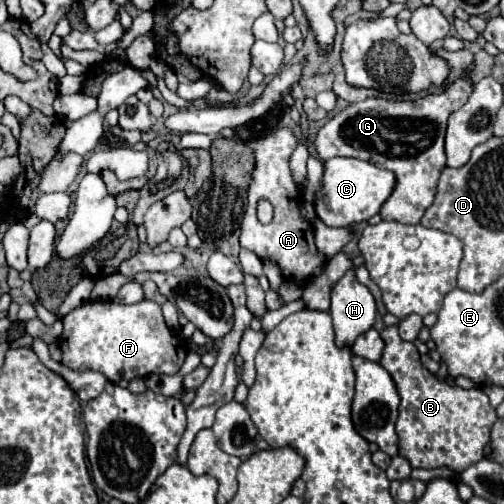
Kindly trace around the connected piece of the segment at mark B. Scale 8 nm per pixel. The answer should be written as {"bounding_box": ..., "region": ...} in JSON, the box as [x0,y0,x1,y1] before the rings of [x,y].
{"bounding_box":[379,325,497,473],"region":[[[395,325],[385,327],[381,331],[381,339],[385,341],[385,349],[379,365],[389,371],[401,397],[399,419],[395,425],[399,437],[399,455],[405,457],[413,467],[449,467],[457,473],[481,461],[485,457],[483,449],[489,443],[491,427],[497,421],[495,409],[481,387],[463,389],[439,381],[421,365],[415,345],[399,337]]]}

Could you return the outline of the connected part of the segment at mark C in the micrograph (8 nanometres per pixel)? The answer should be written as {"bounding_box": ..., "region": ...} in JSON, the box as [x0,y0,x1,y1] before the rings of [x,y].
{"bounding_box":[315,157,395,227],"region":[[[333,157],[325,161],[323,185],[315,193],[315,213],[329,227],[349,227],[353,223],[361,223],[379,213],[385,199],[391,195],[395,187],[395,175],[387,169],[375,167],[369,161],[353,159],[353,157]]]}

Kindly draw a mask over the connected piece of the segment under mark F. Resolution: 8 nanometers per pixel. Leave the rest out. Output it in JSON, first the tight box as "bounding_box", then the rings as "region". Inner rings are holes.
{"bounding_box":[59,299,187,383],"region":[[[147,299],[135,305],[121,305],[115,301],[89,301],[73,309],[63,319],[63,332],[59,338],[59,346],[62,351],[63,365],[67,365],[73,371],[87,371],[87,369],[99,371],[111,383],[119,383],[121,379],[131,381],[135,377],[147,377],[151,373],[175,375],[187,357],[187,345],[175,333],[171,333],[163,321],[161,305]]]}

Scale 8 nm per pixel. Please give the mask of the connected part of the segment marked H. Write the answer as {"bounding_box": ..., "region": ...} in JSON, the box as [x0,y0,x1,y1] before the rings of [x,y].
{"bounding_box":[331,257,375,347],"region":[[[355,257],[347,273],[335,283],[331,291],[331,317],[335,329],[335,343],[339,347],[351,345],[357,335],[365,333],[375,323],[375,299],[371,291],[357,281],[355,271],[363,265],[363,257]]]}

